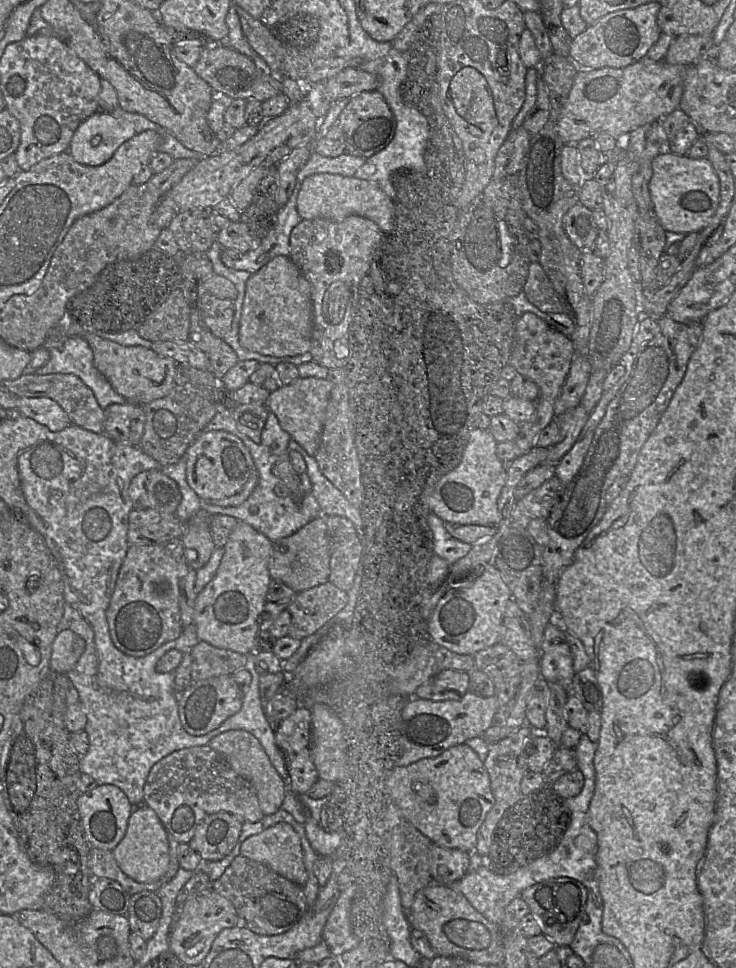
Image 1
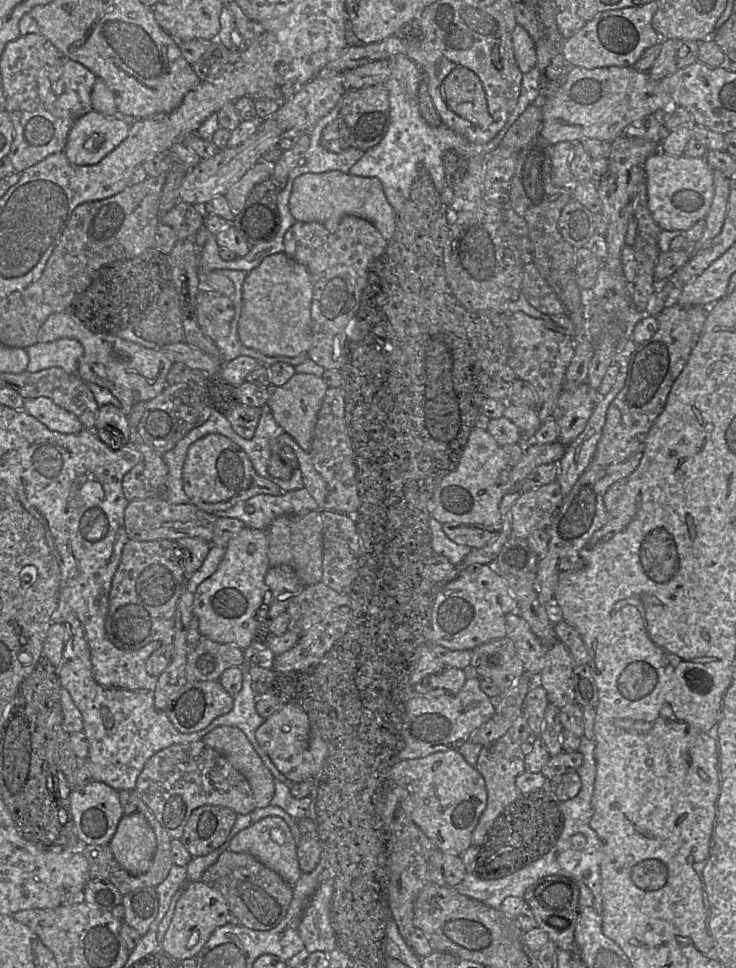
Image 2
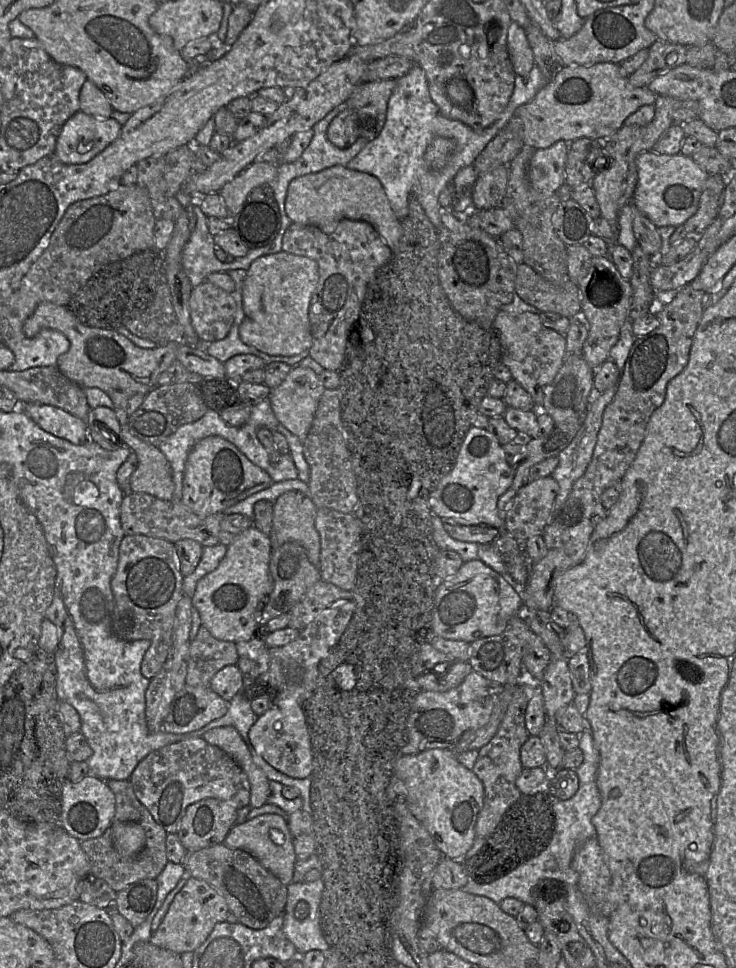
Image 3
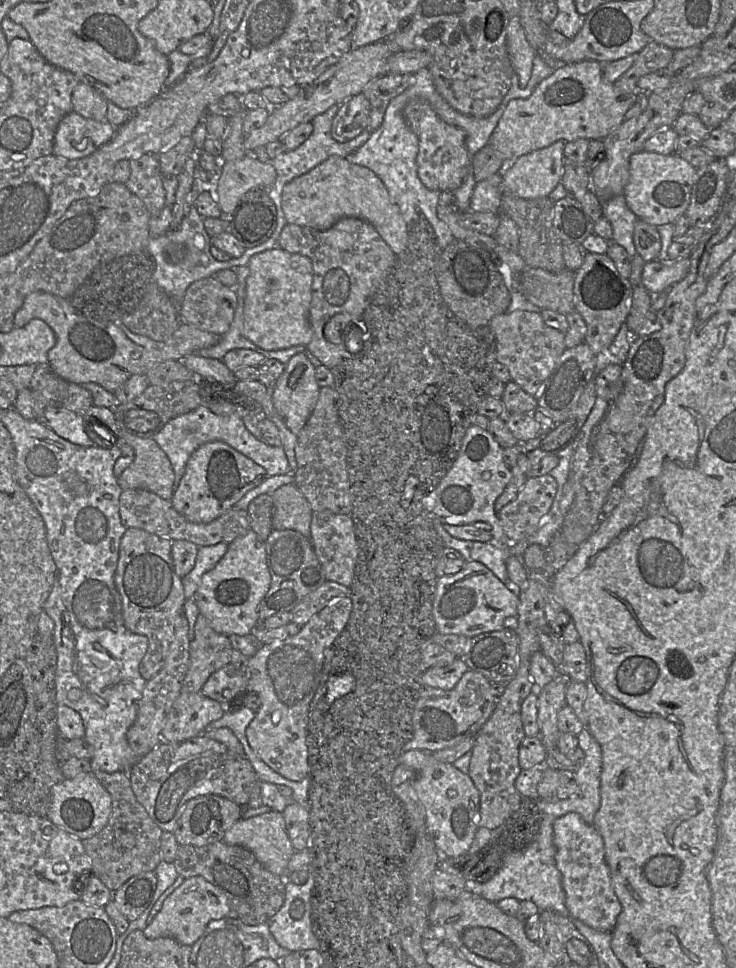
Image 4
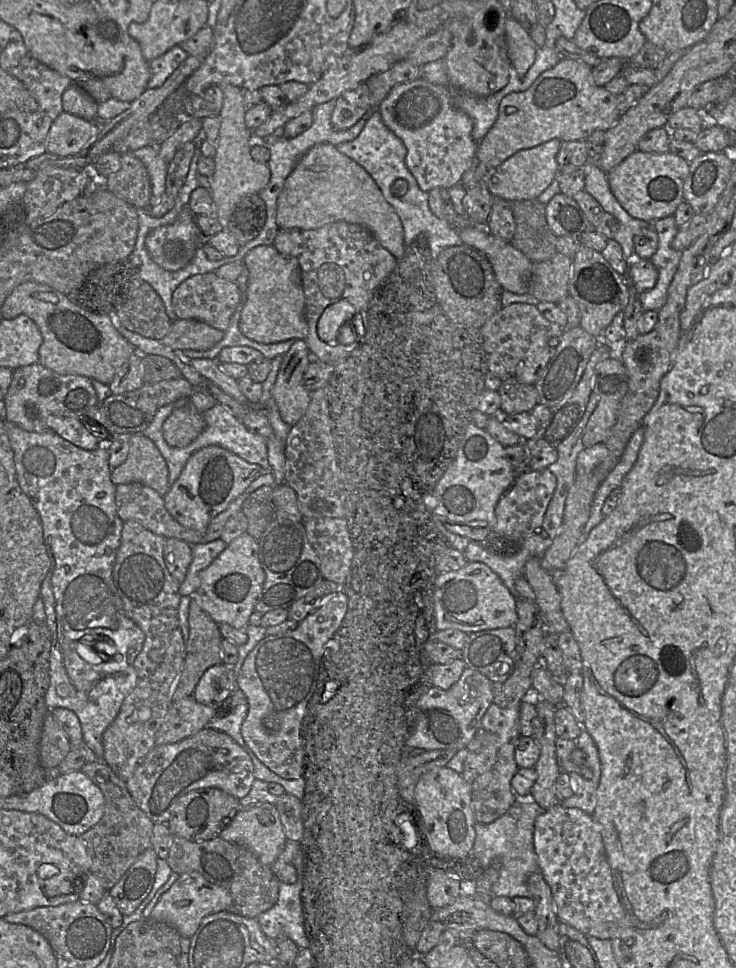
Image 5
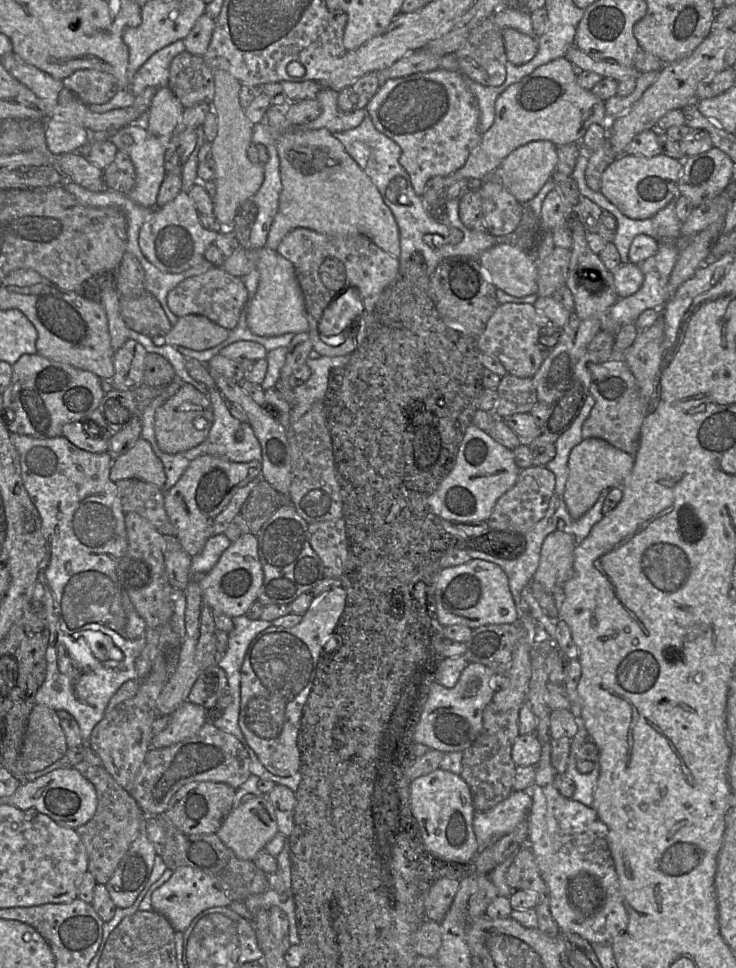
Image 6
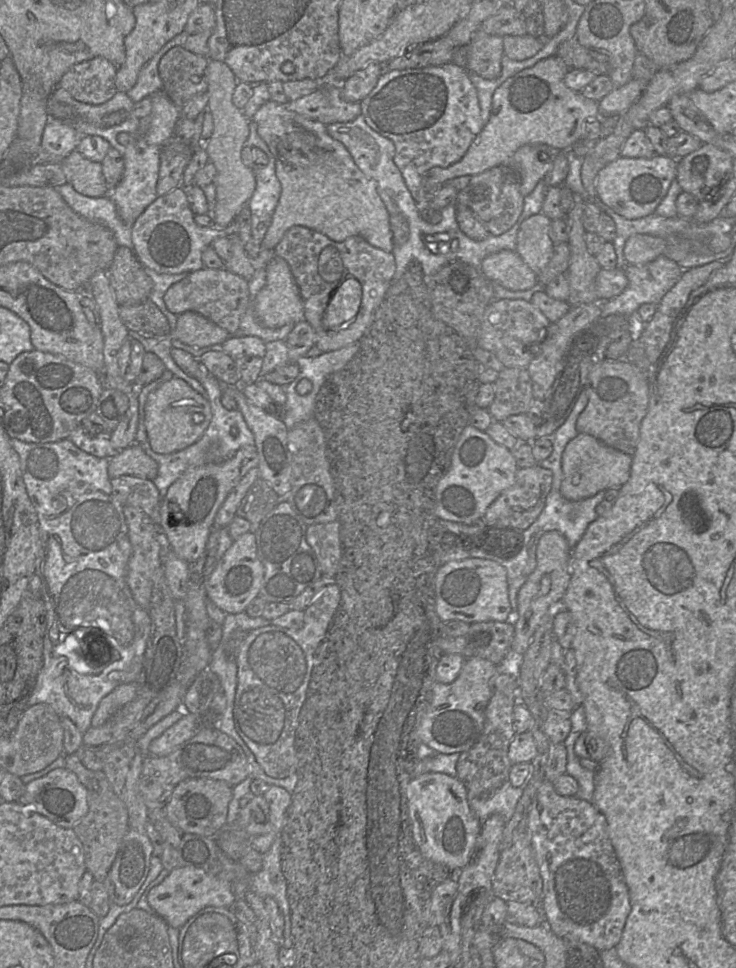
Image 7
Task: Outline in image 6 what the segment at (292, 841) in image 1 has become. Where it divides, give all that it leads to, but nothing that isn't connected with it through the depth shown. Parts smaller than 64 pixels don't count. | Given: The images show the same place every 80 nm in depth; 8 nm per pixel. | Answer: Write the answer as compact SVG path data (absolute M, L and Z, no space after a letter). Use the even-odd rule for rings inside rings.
M265 795L256 796L238 808L233 809L217 832L223 843L242 860L254 861L267 843L279 833L274 808Z

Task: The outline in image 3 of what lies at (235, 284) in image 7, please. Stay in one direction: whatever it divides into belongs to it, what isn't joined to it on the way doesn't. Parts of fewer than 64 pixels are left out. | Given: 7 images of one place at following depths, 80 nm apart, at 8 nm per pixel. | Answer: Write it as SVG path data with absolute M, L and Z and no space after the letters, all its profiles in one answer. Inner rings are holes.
M205 281L192 289L189 308L193 328L202 343L228 335L236 313L232 293Z

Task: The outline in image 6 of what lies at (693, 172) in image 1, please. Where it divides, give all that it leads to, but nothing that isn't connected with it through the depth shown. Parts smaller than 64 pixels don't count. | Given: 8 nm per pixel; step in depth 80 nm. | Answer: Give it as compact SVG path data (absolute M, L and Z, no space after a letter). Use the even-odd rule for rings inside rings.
M623 154L602 173L599 191L628 218L634 220L652 218L668 203L673 200L676 202L679 194L677 181L682 167L681 161L663 154L651 158Z

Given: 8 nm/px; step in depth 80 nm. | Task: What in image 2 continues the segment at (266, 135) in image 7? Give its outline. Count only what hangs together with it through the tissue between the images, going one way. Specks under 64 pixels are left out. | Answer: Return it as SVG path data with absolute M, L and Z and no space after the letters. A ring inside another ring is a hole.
M338 170L302 174L293 182L289 208L296 221L318 222L330 232L338 229L344 216L358 216L370 221L387 241L395 232L394 209L386 198L381 181L375 177Z

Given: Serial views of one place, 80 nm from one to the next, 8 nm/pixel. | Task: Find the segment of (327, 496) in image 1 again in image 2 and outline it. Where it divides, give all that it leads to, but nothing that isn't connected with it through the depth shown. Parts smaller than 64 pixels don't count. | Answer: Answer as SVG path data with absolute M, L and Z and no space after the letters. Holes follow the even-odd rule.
M282 433L277 440L279 443L288 444L295 451L299 461L299 470L302 474L304 488L315 499L319 509L323 509L328 488L322 476L315 470L309 453L304 451L287 433Z

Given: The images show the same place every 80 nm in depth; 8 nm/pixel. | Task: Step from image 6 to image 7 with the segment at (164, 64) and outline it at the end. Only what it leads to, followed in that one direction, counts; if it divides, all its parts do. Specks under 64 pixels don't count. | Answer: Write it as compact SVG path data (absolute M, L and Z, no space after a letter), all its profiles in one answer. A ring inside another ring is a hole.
M184 31L164 44L141 68L134 86L127 95L137 102L162 89L163 82L159 75L158 65L161 58L173 47L182 46L185 41Z

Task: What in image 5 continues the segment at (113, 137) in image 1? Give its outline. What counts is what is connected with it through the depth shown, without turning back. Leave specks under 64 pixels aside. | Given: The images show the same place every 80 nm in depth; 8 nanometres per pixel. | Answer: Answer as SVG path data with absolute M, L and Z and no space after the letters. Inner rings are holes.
M63 112L53 121L46 138L48 152L73 156L88 149L100 133L100 122L84 120Z

